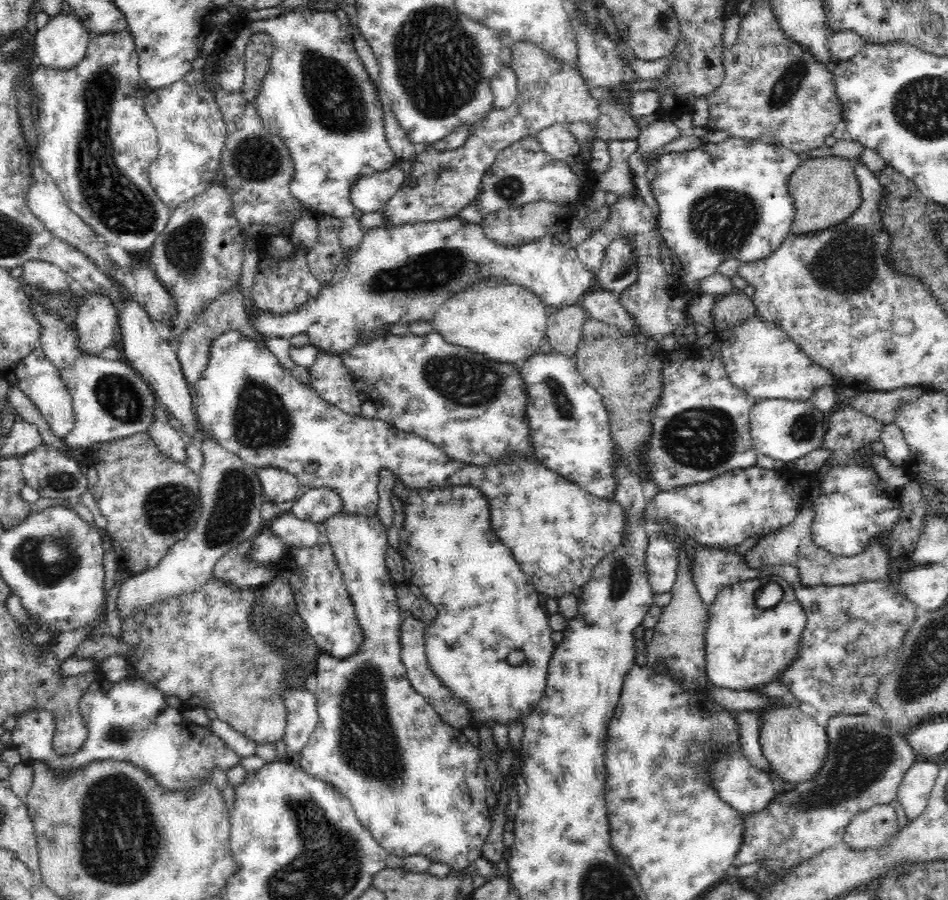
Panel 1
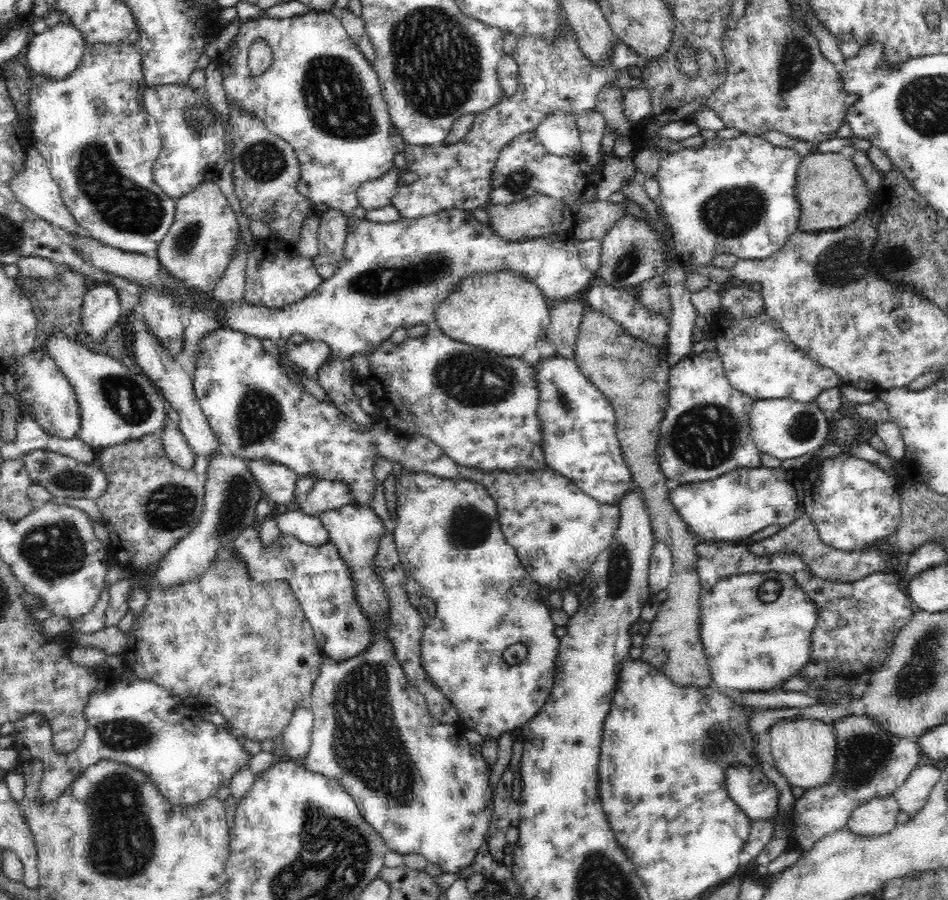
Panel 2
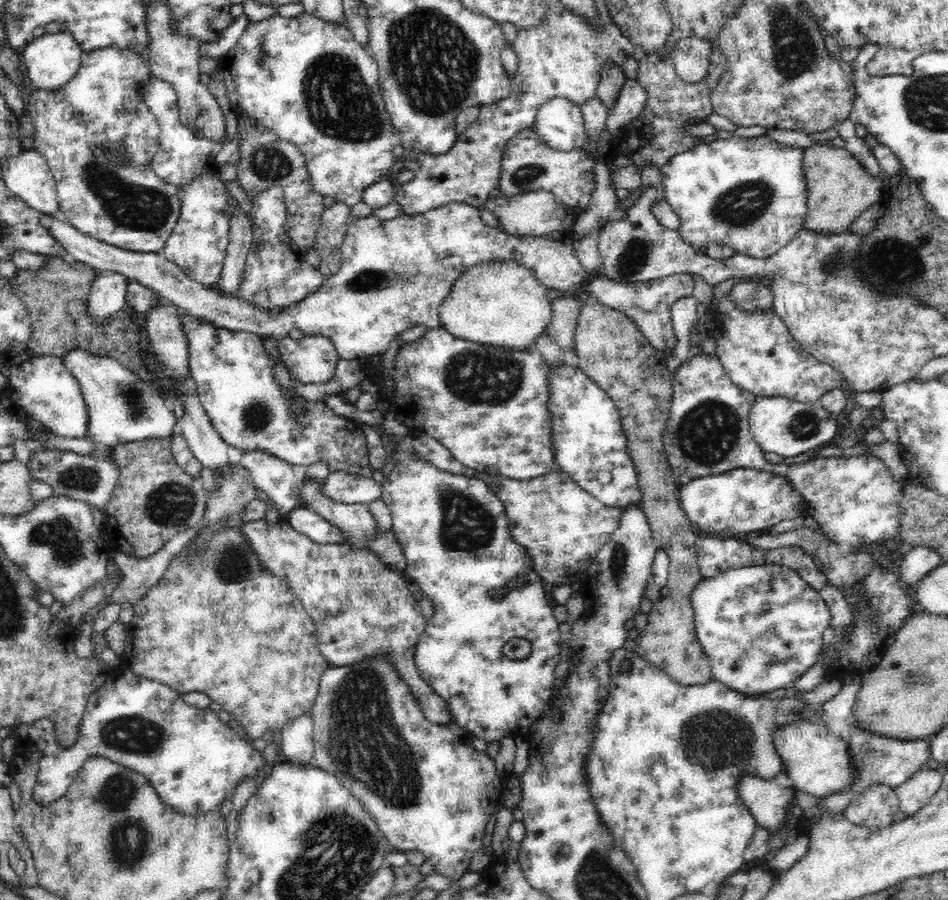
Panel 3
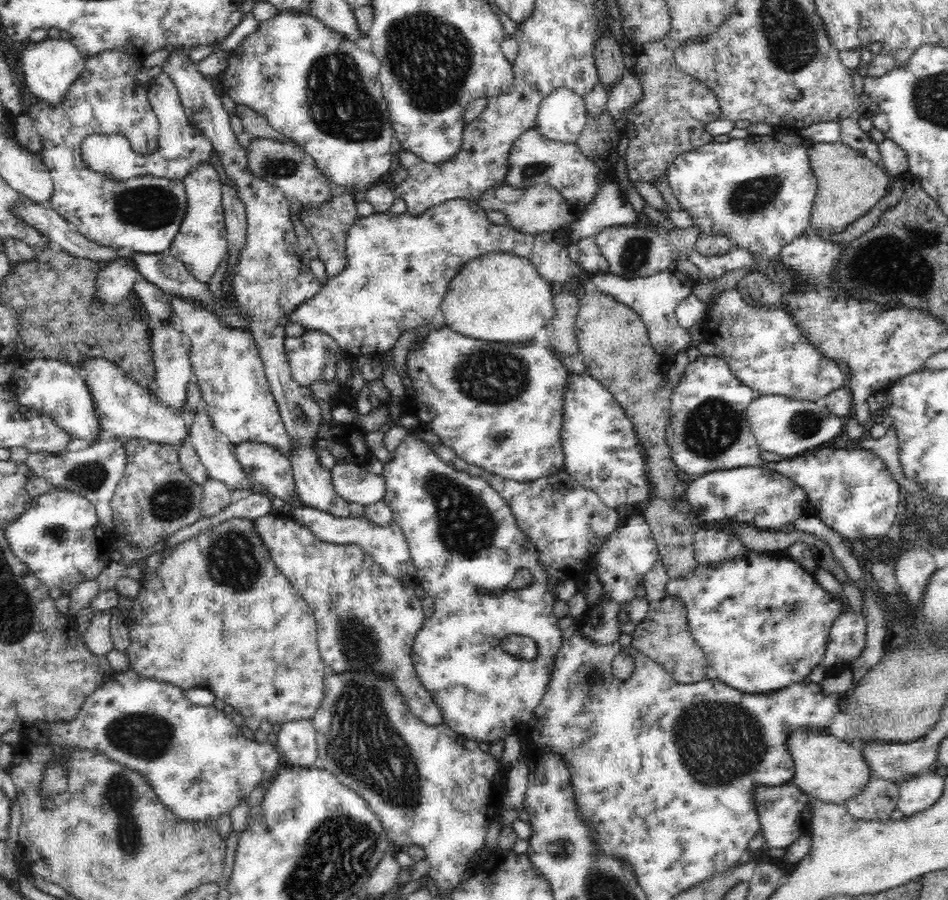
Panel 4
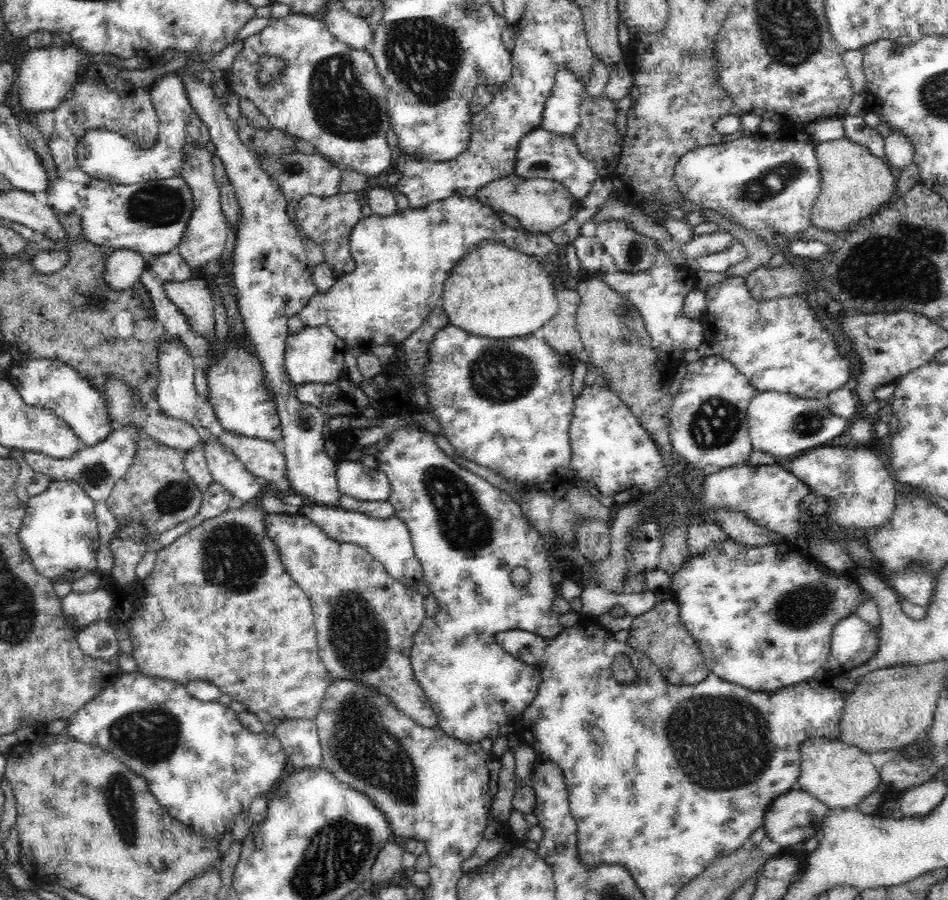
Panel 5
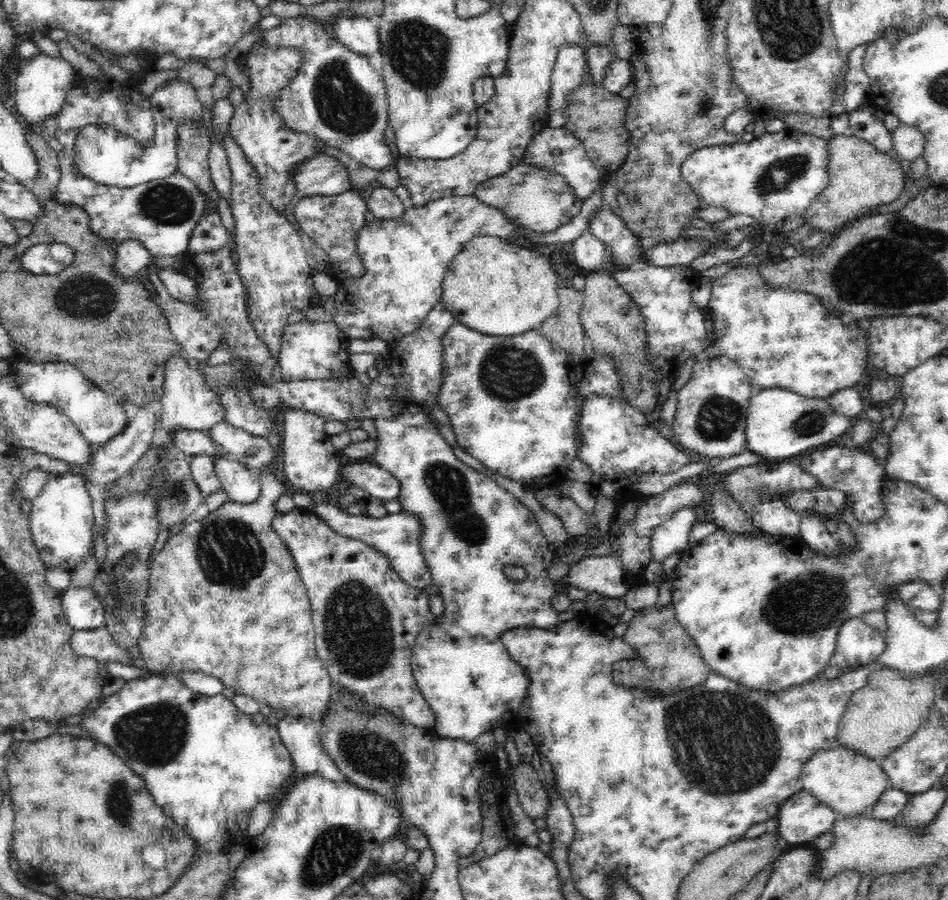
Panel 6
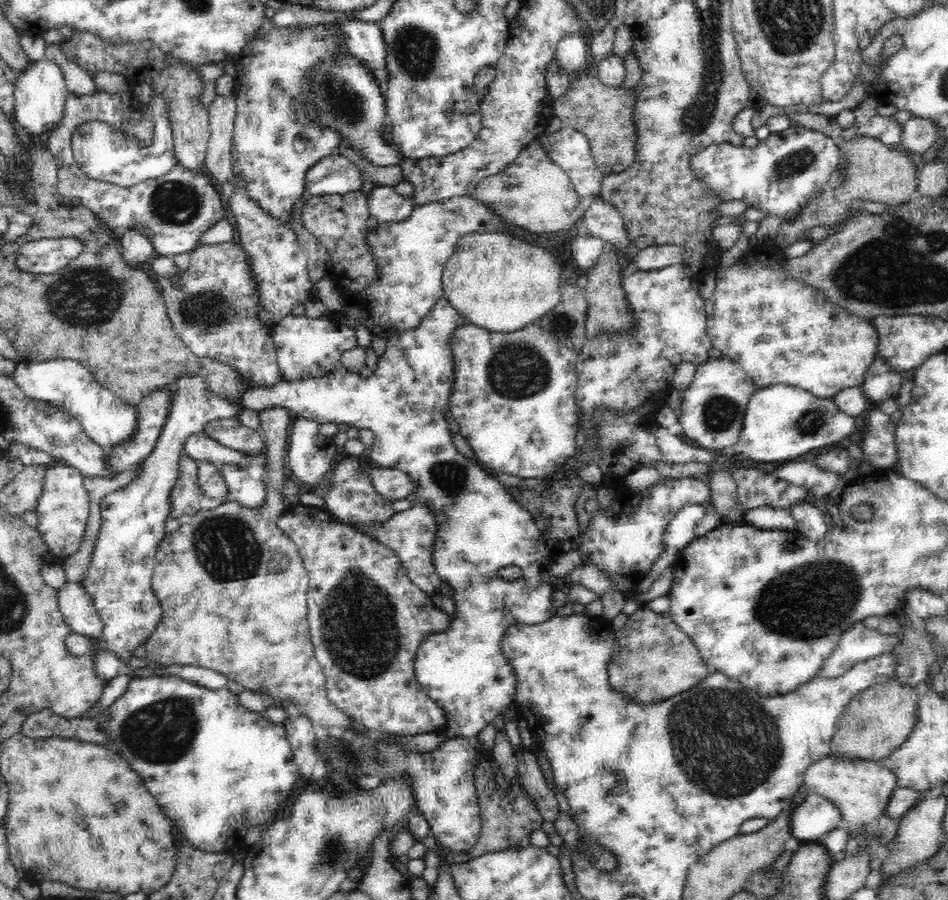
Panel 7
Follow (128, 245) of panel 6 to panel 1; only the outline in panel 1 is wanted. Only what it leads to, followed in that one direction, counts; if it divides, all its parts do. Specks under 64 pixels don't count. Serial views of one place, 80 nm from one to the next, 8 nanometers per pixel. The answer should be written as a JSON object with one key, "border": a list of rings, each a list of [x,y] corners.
{"border":[[[83,294],[73,331],[77,346],[100,356],[114,340],[118,322],[118,309],[110,295]]]}

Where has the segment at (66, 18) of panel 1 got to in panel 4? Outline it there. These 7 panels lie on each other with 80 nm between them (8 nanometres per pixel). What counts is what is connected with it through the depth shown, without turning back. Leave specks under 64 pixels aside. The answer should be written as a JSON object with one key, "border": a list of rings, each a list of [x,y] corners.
{"border":[[[46,38],[38,44],[30,44],[20,58],[22,62],[22,72],[26,86],[32,90],[34,98],[44,101],[46,105],[58,104],[67,93],[67,88],[79,77],[83,71],[86,57],[84,57],[71,40],[57,40],[56,38]]]}

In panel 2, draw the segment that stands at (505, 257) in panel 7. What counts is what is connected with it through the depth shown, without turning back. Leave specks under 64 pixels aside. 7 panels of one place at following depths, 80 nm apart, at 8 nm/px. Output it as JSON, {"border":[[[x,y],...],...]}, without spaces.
{"border":[[[514,270],[481,271],[468,275],[457,288],[451,291],[436,309],[434,327],[448,335],[452,340],[477,346],[482,350],[496,352],[504,356],[522,356],[526,350],[536,347],[538,340],[545,337],[550,322],[550,308],[546,297],[534,282],[530,282],[523,274]]]}

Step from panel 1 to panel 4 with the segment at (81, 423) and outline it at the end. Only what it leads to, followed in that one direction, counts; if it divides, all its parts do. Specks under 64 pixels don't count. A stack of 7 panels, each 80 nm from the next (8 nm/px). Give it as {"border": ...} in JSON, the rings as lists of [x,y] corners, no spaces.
{"border":[[[104,357],[86,359],[87,361],[82,362],[78,369],[88,384],[88,391],[92,392],[96,415],[100,416],[102,434],[109,434],[112,438],[124,438],[127,441],[132,438],[143,438],[177,447],[189,440],[185,420],[169,406],[161,404],[154,391],[140,387],[116,365],[104,360]]]}

